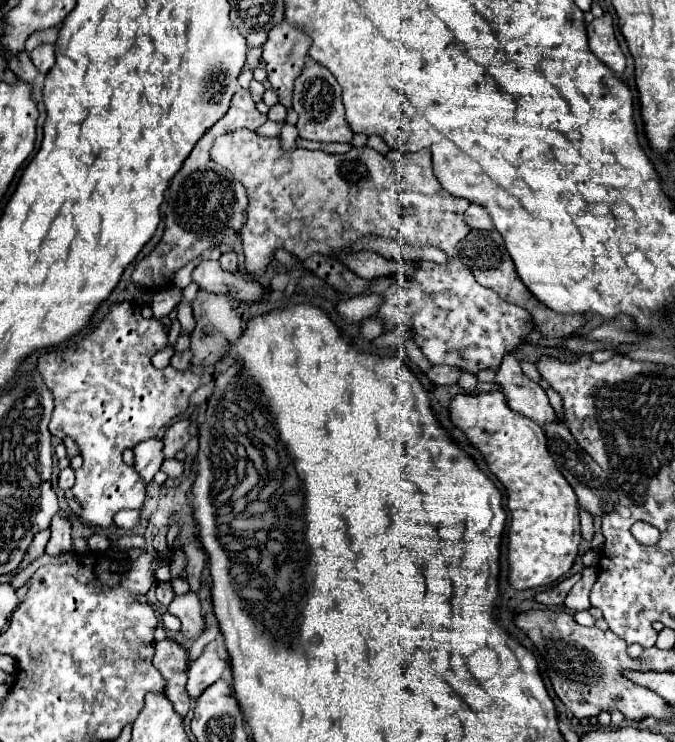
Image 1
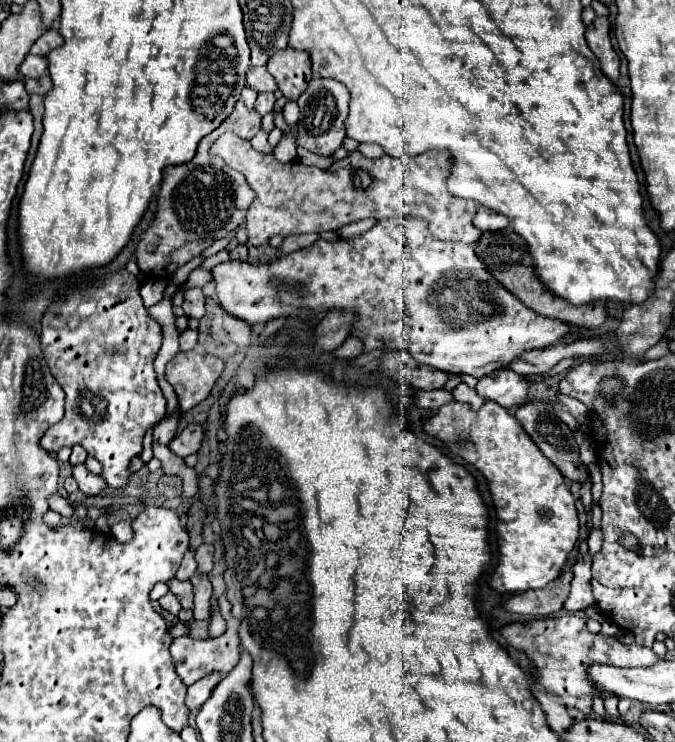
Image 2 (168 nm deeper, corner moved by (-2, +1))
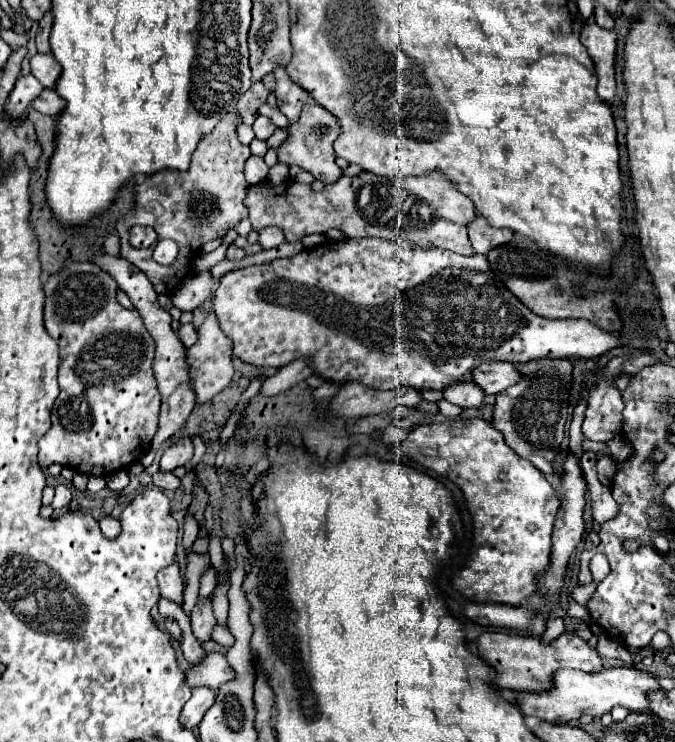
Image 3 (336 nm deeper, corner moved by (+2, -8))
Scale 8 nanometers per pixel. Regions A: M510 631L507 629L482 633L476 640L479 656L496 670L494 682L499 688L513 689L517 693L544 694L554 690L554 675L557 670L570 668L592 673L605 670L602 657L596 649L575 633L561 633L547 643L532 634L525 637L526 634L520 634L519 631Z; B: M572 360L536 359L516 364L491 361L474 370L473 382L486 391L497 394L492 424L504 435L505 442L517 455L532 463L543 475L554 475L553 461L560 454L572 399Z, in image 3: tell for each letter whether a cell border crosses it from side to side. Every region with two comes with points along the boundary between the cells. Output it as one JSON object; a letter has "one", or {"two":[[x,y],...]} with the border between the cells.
{"A":"one","B":{"two":[[516,364],[522,372],[521,380],[497,394]]}}

